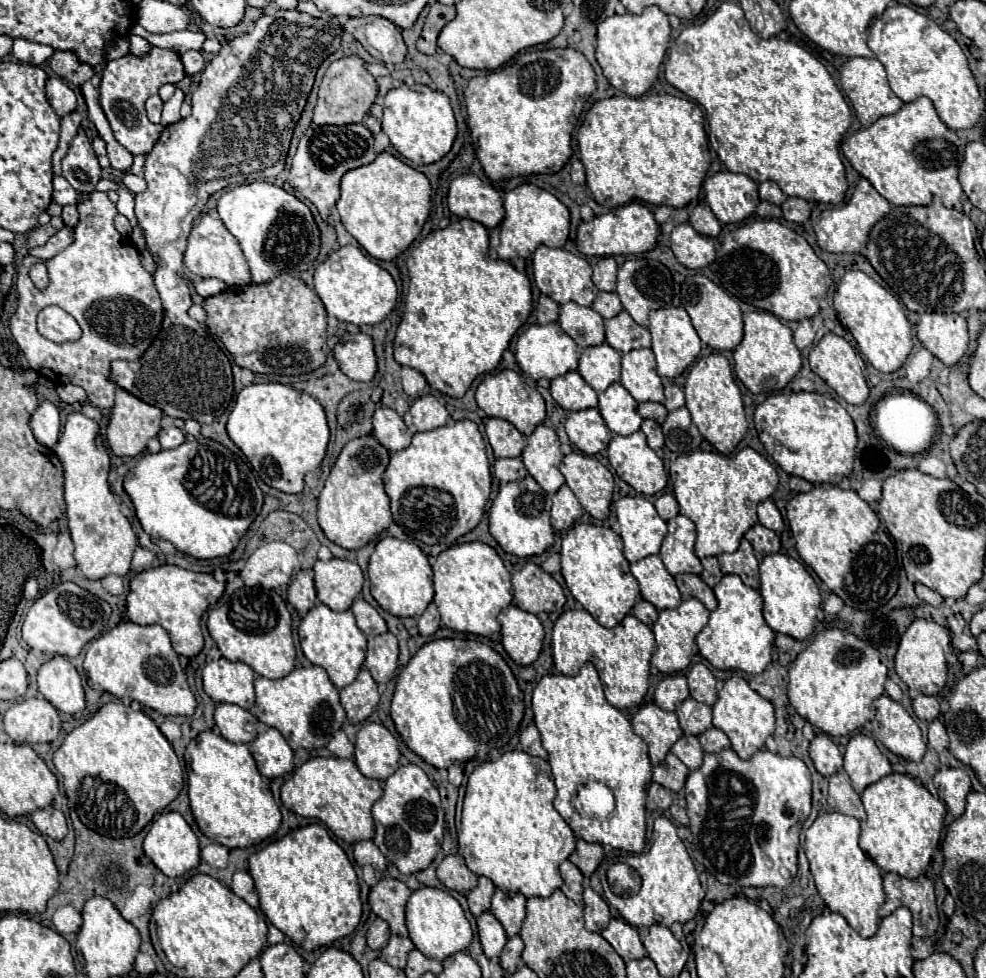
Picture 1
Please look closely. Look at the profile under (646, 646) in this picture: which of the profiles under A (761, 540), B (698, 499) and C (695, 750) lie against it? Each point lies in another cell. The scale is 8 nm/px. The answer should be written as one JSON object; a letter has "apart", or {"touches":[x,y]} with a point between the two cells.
{"A":"apart","B":"apart","C":"apart"}

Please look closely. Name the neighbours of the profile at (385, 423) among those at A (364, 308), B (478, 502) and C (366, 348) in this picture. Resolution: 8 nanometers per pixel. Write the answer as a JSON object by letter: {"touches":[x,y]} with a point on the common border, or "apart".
{"A":"apart","B":{"touches":[404,447]},"C":"apart"}

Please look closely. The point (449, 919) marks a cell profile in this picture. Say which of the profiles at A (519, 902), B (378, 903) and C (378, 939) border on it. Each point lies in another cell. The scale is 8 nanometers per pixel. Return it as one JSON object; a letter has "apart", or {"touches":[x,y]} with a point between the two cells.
{"A":"apart","B":{"touches":[404,915]},"C":"apart"}

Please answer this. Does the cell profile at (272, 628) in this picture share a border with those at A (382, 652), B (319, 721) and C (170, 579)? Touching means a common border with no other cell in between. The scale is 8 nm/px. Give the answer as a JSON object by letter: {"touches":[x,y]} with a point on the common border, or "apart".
{"A":"apart","B":{"touches":[280,677]},"C":{"touches":[208,610]}}

